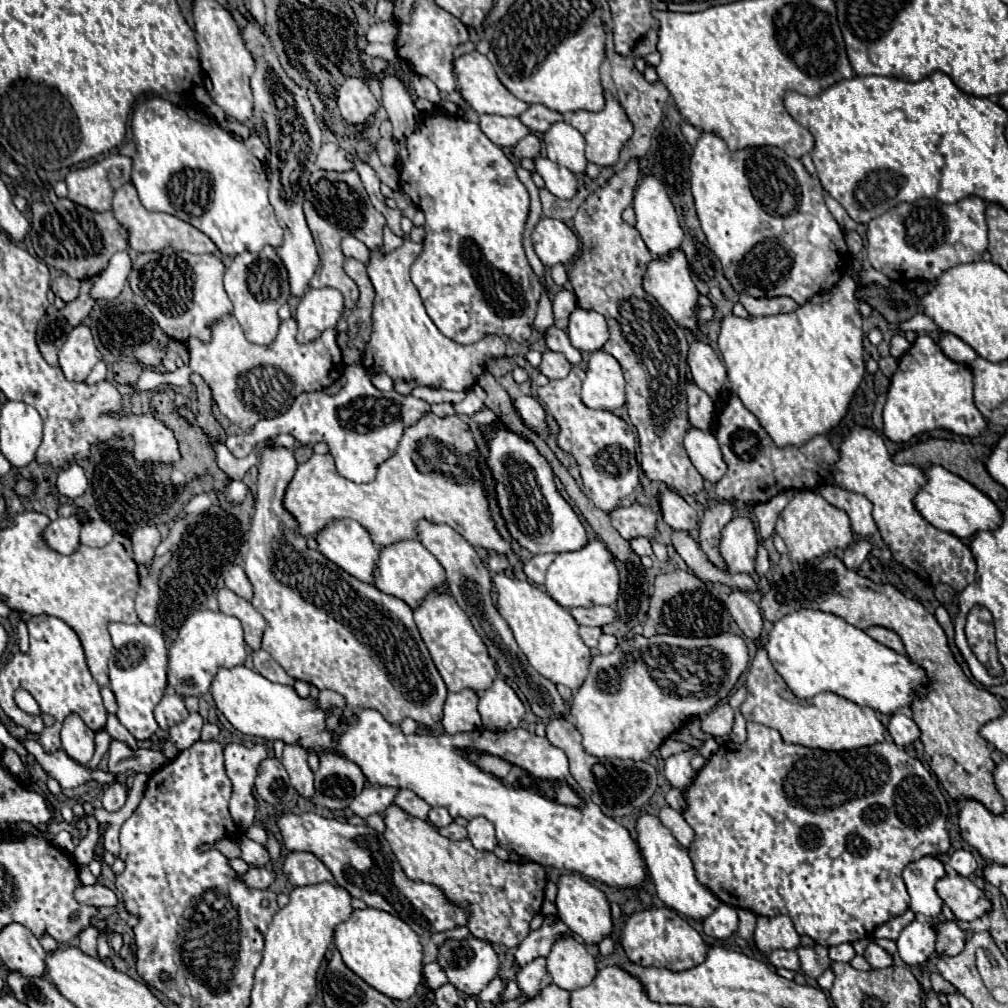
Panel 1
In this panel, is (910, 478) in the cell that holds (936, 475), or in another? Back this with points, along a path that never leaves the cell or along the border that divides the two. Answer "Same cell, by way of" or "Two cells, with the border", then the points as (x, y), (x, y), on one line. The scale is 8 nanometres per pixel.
Two cells, with the border (923, 470), (926, 482), (913, 498), (913, 504), (917, 512), (931, 526), (949, 532), (949, 534), (953, 534), (953, 536), (961, 539)

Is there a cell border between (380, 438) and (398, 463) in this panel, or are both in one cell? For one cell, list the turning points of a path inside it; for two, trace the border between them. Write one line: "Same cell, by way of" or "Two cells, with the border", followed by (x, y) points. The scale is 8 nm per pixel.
Two cells, with the border (364, 484), (374, 480), (377, 475), (378, 465), (384, 463), (385, 460), (392, 456), (392, 453), (401, 441), (405, 428), (417, 422)

